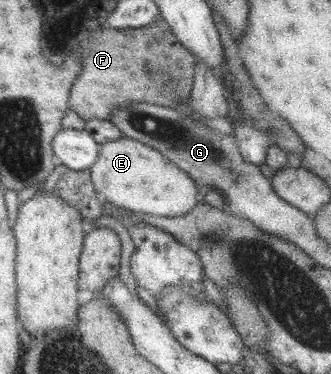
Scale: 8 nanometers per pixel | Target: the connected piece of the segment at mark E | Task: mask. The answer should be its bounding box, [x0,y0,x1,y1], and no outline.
[90,136,198,217]

